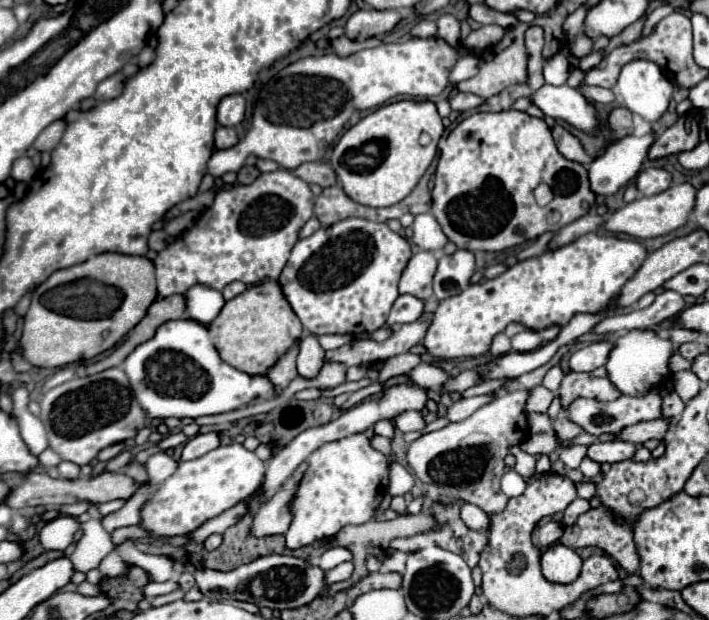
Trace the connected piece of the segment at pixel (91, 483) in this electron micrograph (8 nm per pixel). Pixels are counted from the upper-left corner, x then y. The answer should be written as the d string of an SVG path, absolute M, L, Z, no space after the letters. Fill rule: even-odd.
M30 472L20 484L10 488L4 504L12 510L20 510L26 506L60 506L60 504L74 504L74 502L90 502L90 504L102 504L116 498L128 500L136 490L140 488L140 482L136 482L132 476L124 472L100 472L92 478L76 478L76 480L64 480L64 478L50 478L44 472Z

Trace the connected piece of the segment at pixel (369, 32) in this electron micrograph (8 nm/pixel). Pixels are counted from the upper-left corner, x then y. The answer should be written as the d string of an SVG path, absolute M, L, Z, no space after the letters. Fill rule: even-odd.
M364 8L348 18L346 36L350 40L356 40L356 42L362 42L362 40L372 38L372 36L382 36L382 34L390 32L398 24L400 18L402 16L398 10Z

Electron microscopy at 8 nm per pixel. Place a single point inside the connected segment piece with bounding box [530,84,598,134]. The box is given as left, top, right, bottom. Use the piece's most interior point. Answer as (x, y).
(564, 102)

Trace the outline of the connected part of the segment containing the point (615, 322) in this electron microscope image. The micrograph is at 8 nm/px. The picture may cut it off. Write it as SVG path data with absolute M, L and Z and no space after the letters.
M664 290L644 310L632 310L632 312L626 312L626 314L604 316L602 322L596 324L594 332L606 334L606 332L616 332L616 330L652 328L652 326L668 320L668 318L674 318L682 310L684 310L684 298L674 290Z

